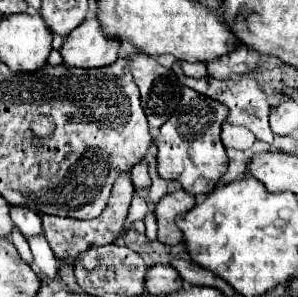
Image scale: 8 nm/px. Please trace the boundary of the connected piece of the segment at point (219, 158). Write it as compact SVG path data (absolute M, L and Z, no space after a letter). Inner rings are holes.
M184 87L180 109L160 127L160 135L154 139L158 147L158 175L166 181L178 181L190 195L210 193L228 167L226 149L220 145L220 127L224 119L224 105Z

